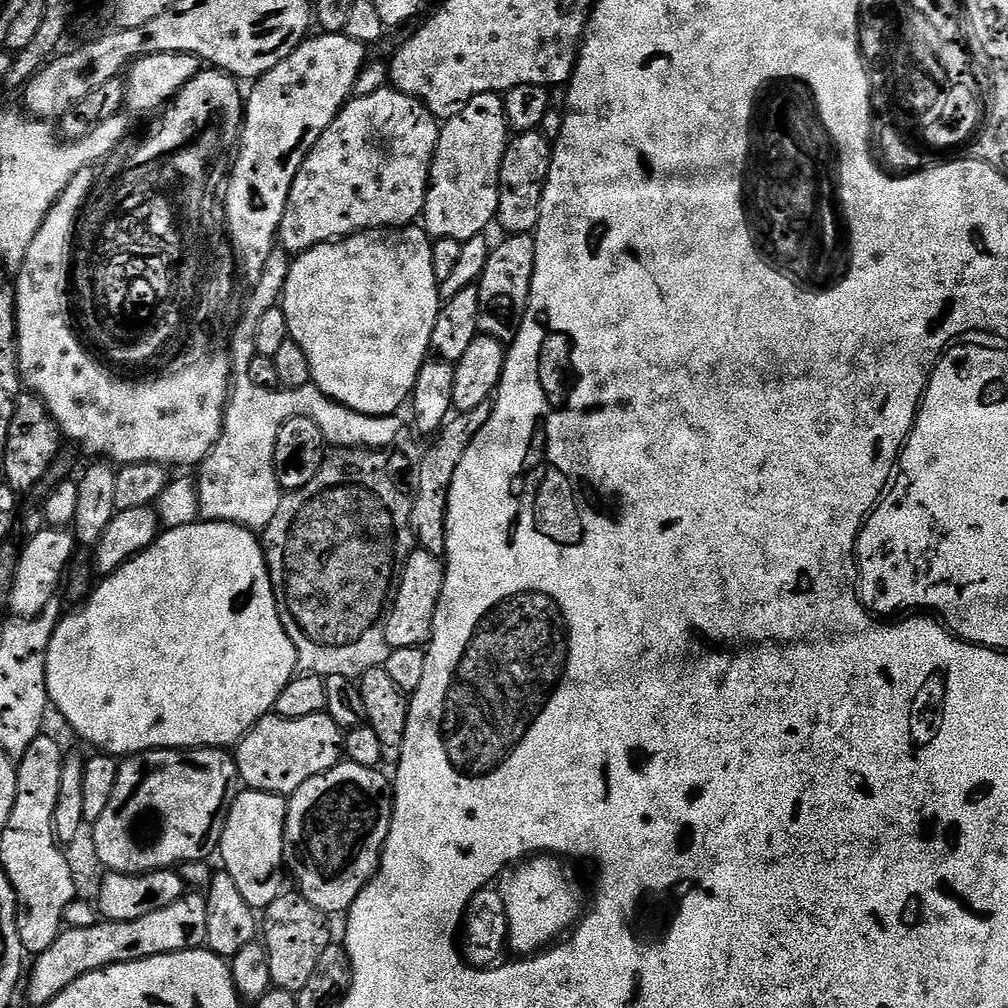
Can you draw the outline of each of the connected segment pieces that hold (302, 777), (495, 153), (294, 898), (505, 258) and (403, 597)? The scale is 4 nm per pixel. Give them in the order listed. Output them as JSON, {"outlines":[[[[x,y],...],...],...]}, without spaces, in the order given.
{"outlines":[[[[327,711],[310,714],[310,718],[282,718],[275,714],[263,716],[248,731],[234,748],[236,774],[239,783],[245,789],[254,792],[269,792],[285,798],[292,795],[302,786],[302,782],[310,782],[318,774],[330,770],[335,764],[341,763],[344,751],[344,732],[330,718]]],[[[491,92],[478,94],[457,116],[443,121],[436,152],[432,156],[432,168],[428,172],[428,193],[422,213],[422,227],[429,236],[441,240],[454,238],[466,241],[475,236],[483,236],[493,227],[498,210],[498,190],[500,189],[500,167],[508,149],[510,129],[504,113],[503,95]]],[[[296,890],[285,891],[278,898],[274,898],[274,902],[270,902],[268,908],[263,909],[262,945],[269,958],[270,978],[275,987],[283,992],[299,994],[306,986],[306,982],[310,982],[310,977],[314,975],[314,970],[318,967],[318,958],[322,958],[322,950],[326,950],[330,942],[328,920],[329,917],[325,913],[310,906],[310,902],[306,902],[306,898]]],[[[530,234],[514,235],[504,240],[489,251],[477,288],[480,332],[509,344],[516,337],[528,306],[530,282],[533,280],[535,237]]],[[[413,550],[398,572],[398,583],[386,612],[386,642],[392,648],[424,646],[432,638],[432,623],[444,585],[444,561],[429,552]]]]}

